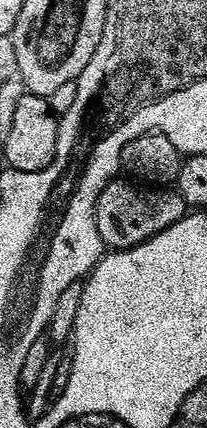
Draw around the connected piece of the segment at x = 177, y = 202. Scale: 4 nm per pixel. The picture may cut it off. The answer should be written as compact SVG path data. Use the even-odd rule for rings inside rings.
M113 179L98 195L96 222L98 235L109 250L132 249L138 243L158 235L178 219L186 216L182 195L172 187L145 187L131 180ZM132 184L132 185L131 185Z

